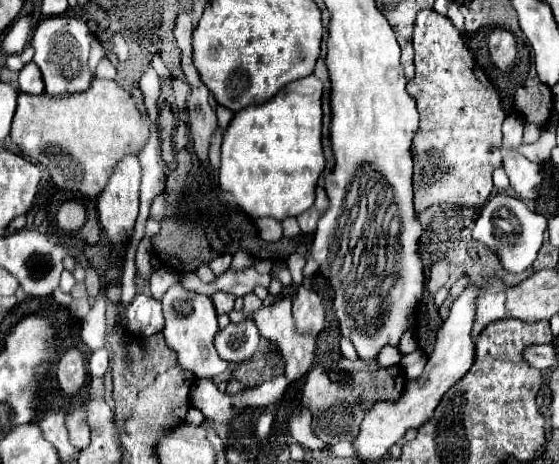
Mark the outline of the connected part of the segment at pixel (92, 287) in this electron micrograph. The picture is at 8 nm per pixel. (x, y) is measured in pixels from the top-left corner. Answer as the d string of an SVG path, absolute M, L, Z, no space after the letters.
M89 269L89 271L85 271L85 273L87 273L87 277L85 277L87 293L89 293L91 297L95 297L95 295L99 293L99 275L97 275L95 269Z

